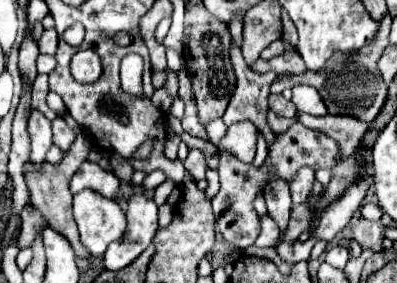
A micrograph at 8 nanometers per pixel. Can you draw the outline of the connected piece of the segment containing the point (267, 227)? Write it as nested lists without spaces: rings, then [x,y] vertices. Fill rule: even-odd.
[[[264,215],[264,217],[260,217],[260,223],[262,223],[262,231],[260,231],[260,235],[258,235],[258,239],[256,239],[254,245],[256,247],[274,245],[276,239],[278,239],[278,235],[280,235],[280,229],[278,229],[276,221],[270,215]]]

